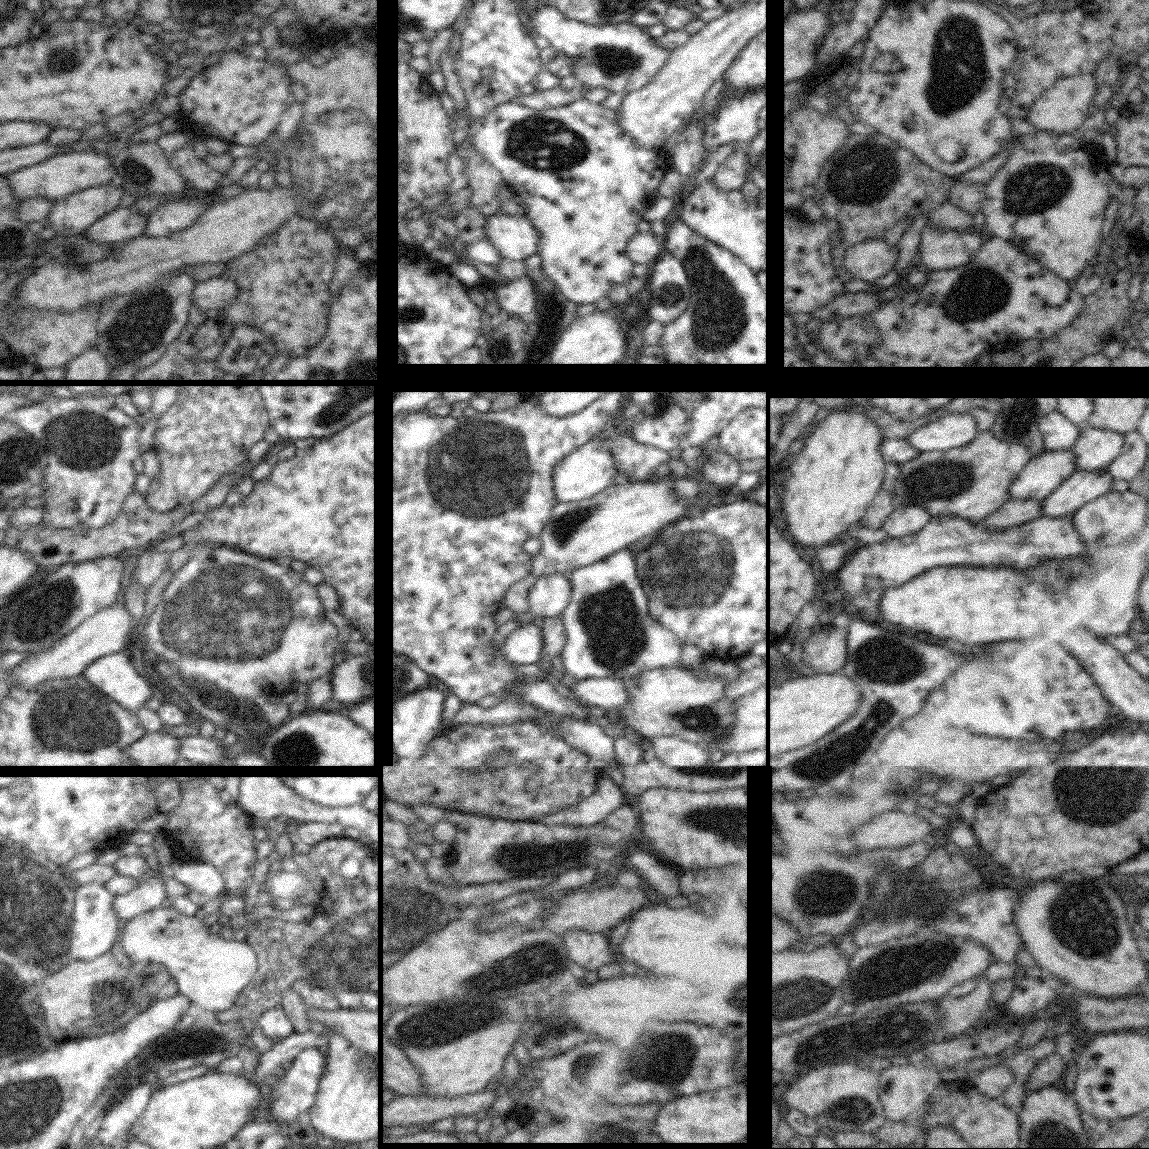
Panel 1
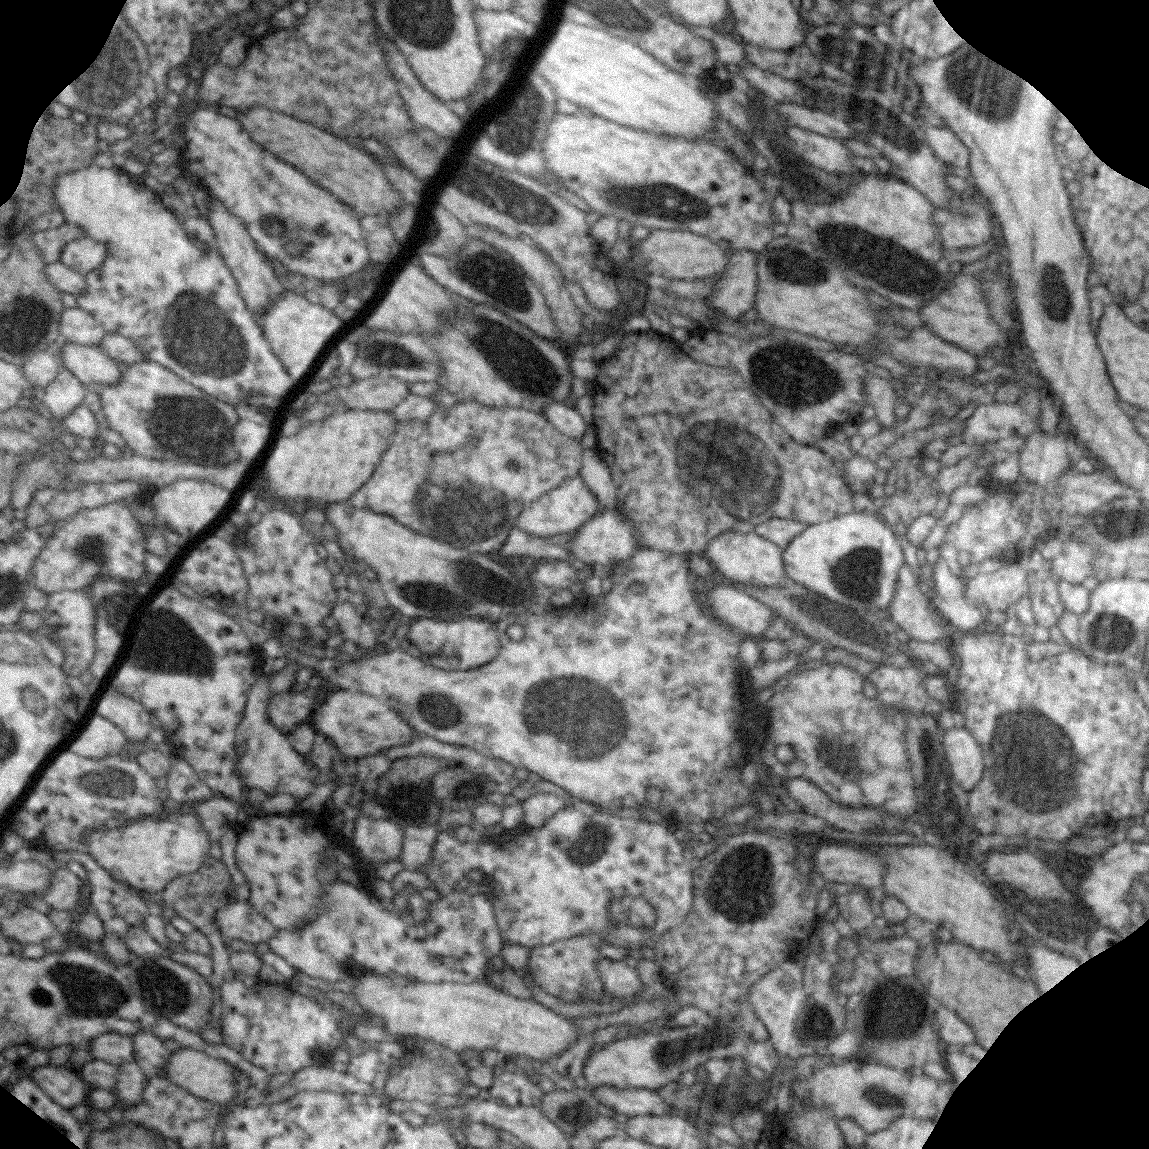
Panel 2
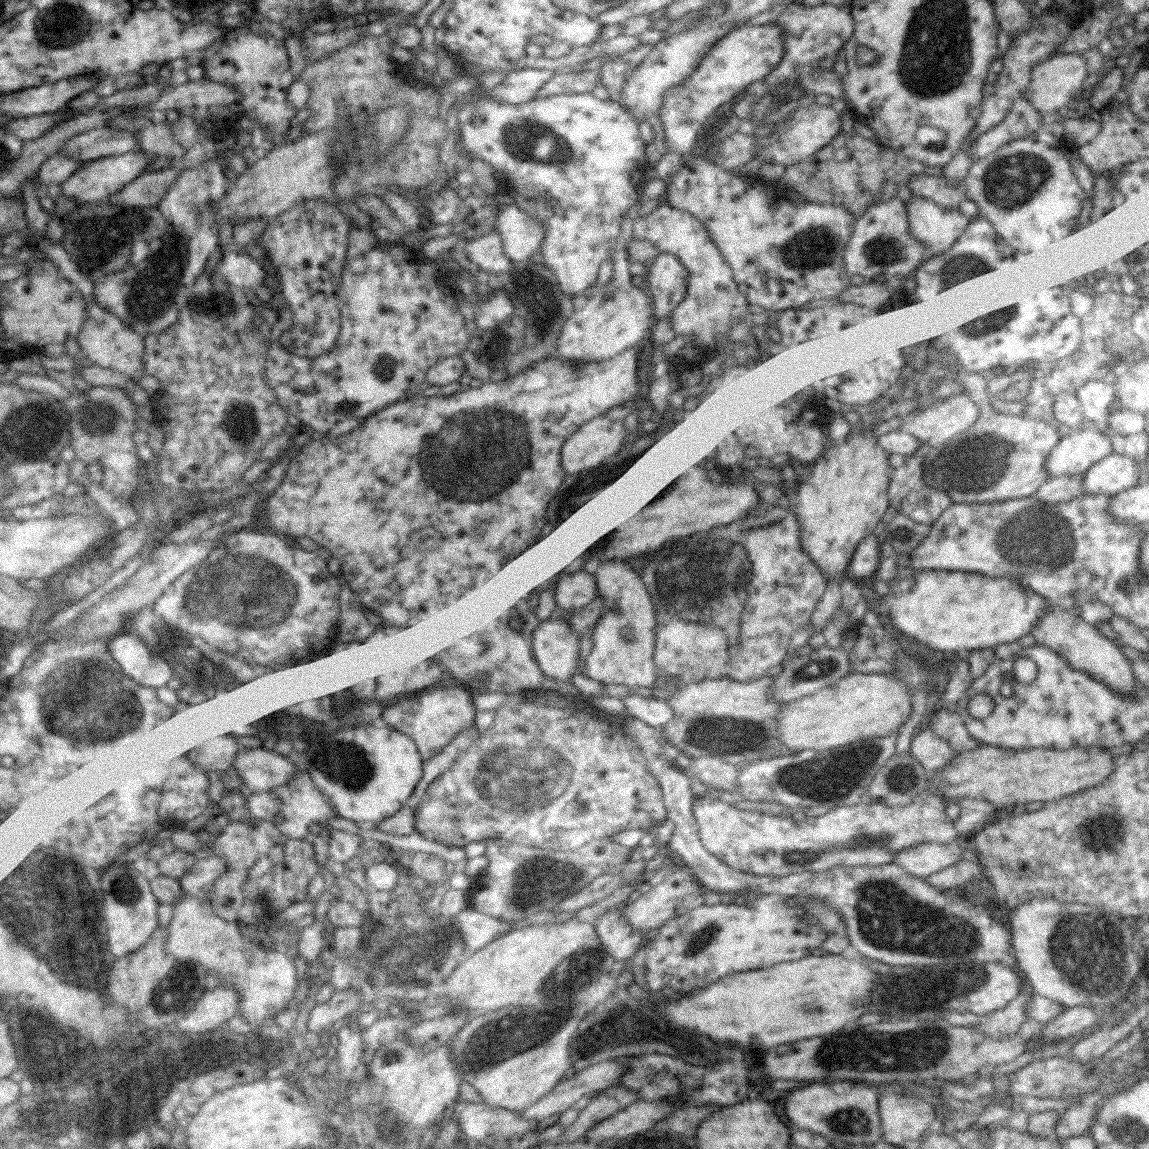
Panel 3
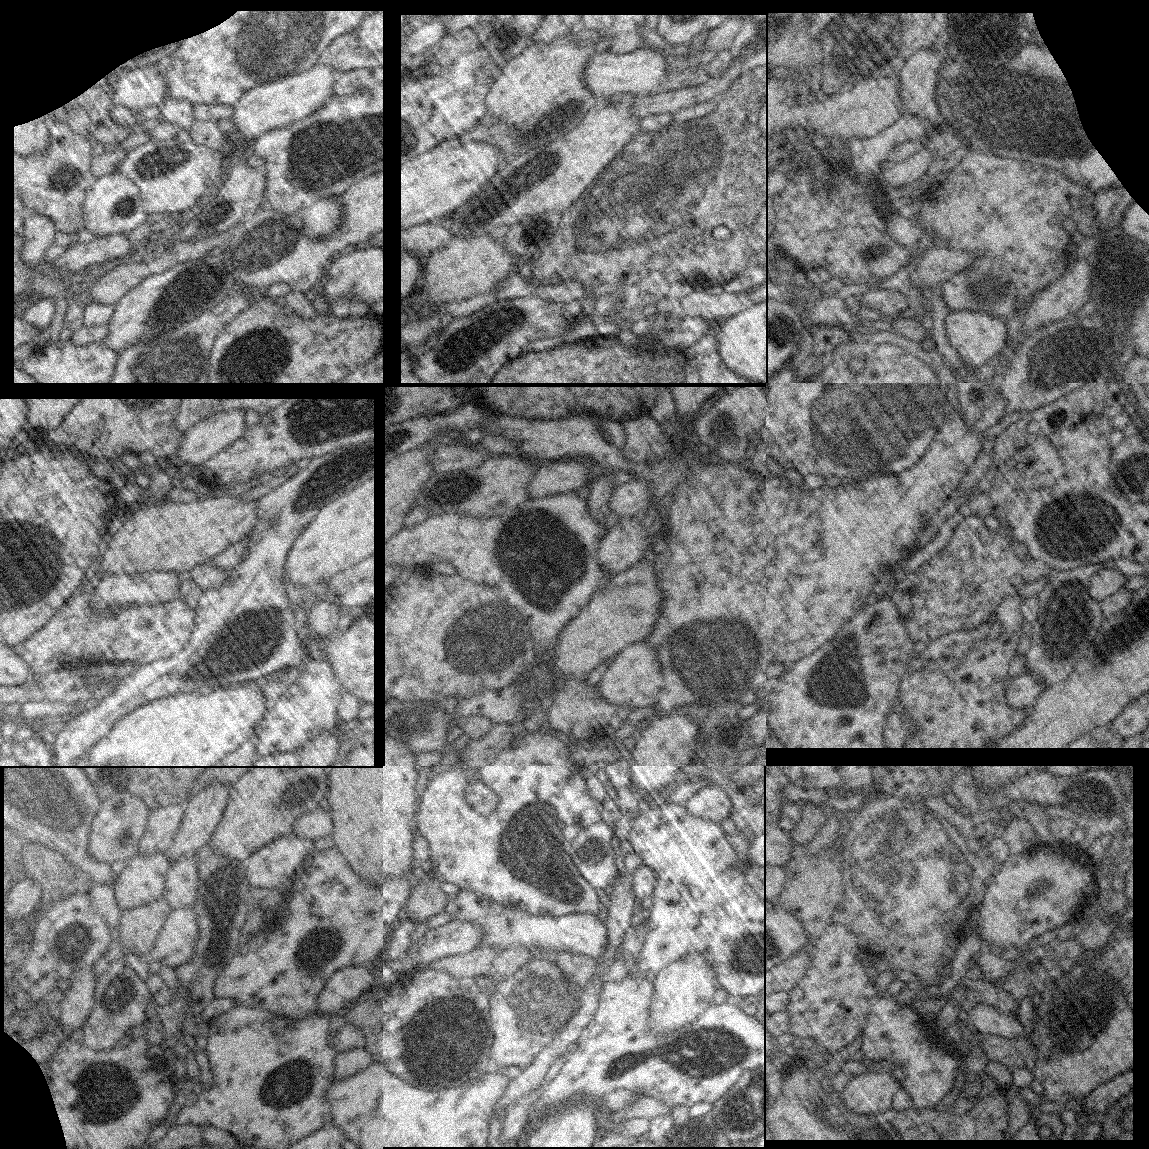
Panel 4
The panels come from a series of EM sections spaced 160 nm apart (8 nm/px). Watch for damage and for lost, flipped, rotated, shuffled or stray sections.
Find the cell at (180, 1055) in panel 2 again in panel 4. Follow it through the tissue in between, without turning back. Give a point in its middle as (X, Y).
(871, 1093)

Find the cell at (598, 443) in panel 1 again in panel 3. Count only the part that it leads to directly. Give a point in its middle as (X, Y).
(595, 441)

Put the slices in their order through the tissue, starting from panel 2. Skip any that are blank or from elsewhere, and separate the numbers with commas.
2, 3, 1, 4

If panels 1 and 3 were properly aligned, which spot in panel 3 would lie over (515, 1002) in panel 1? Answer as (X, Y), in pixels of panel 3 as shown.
(547, 1015)

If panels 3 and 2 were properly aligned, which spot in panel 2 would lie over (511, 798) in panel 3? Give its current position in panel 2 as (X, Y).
(753, 463)

